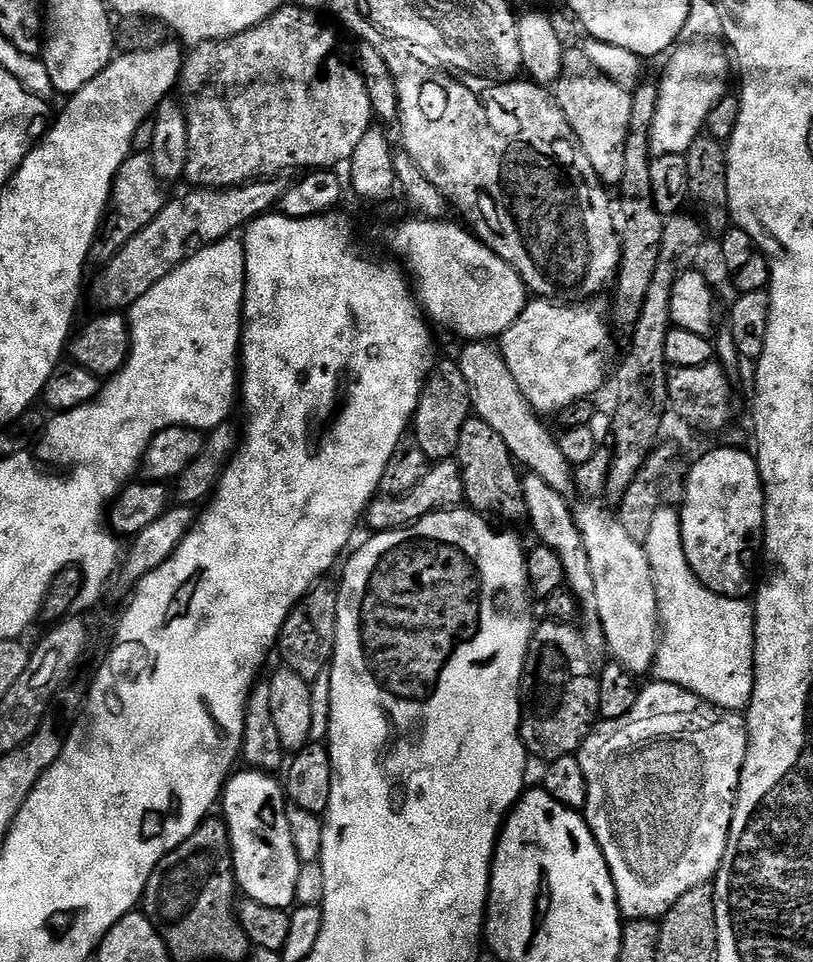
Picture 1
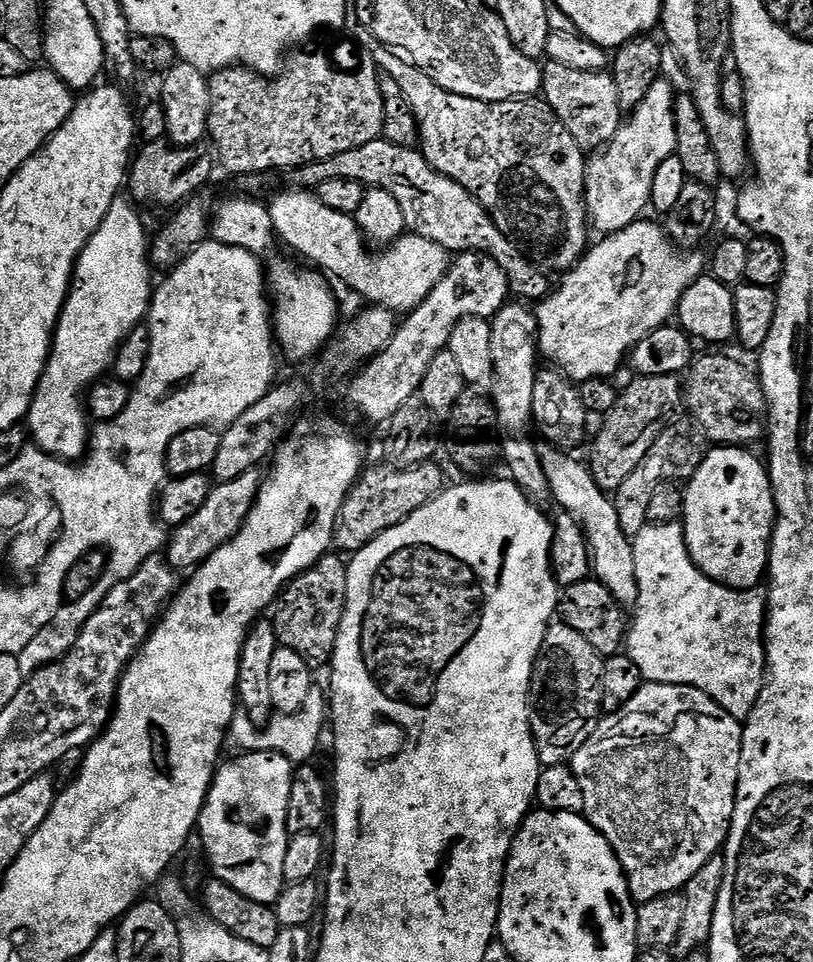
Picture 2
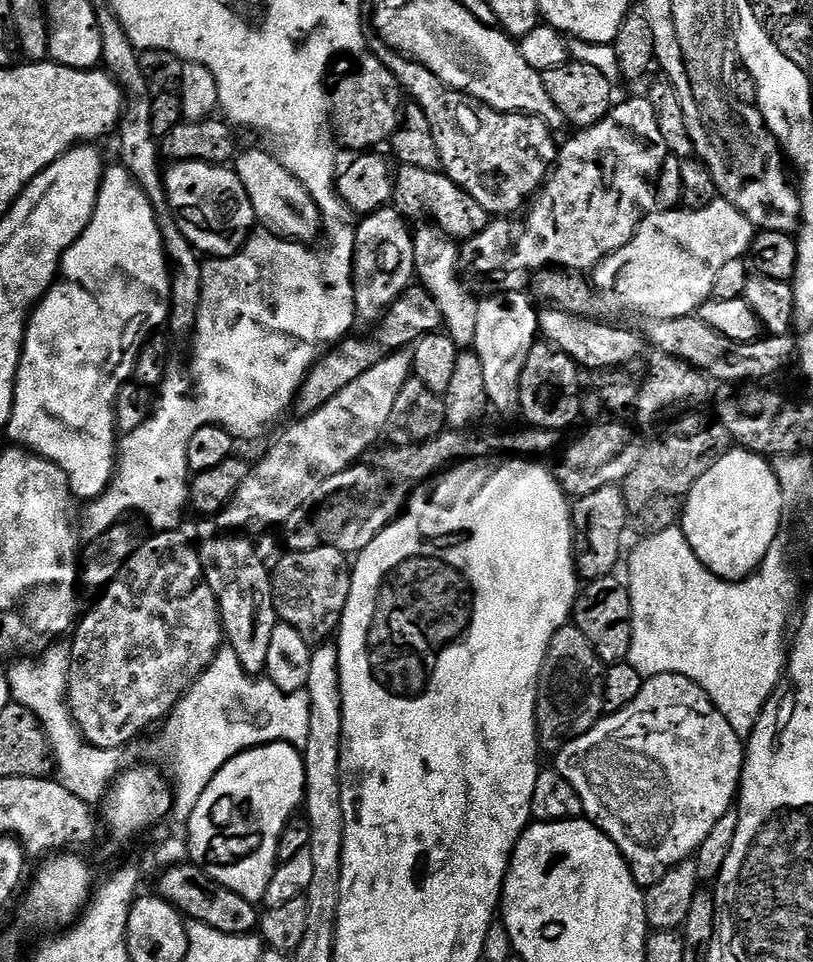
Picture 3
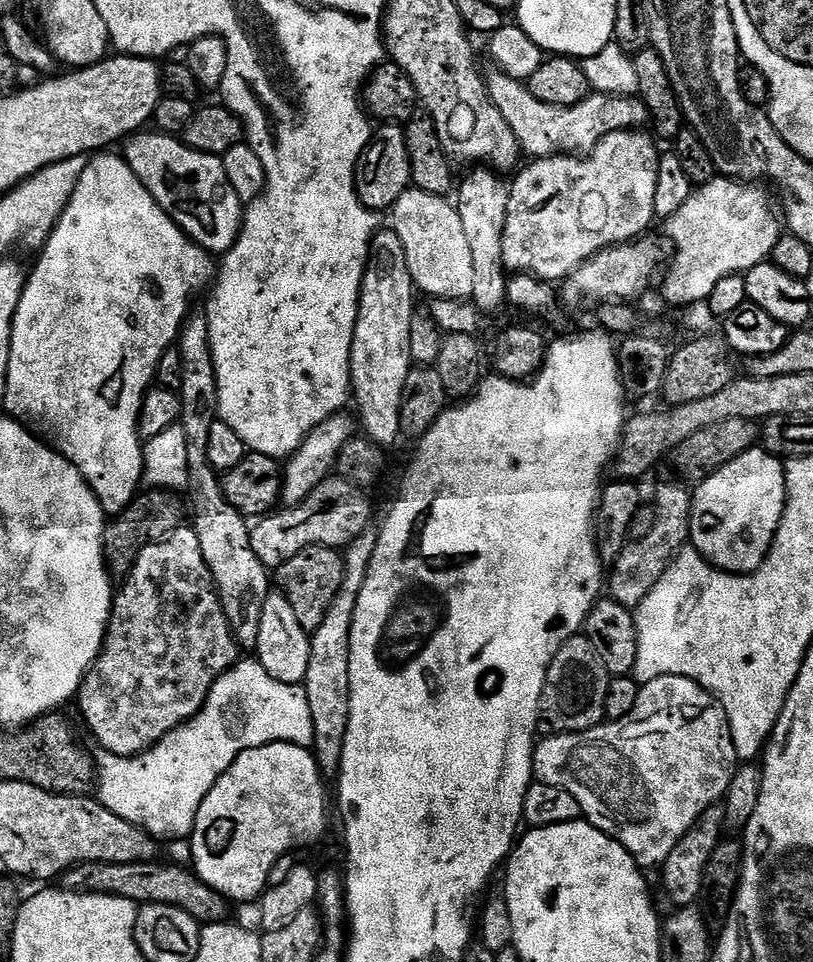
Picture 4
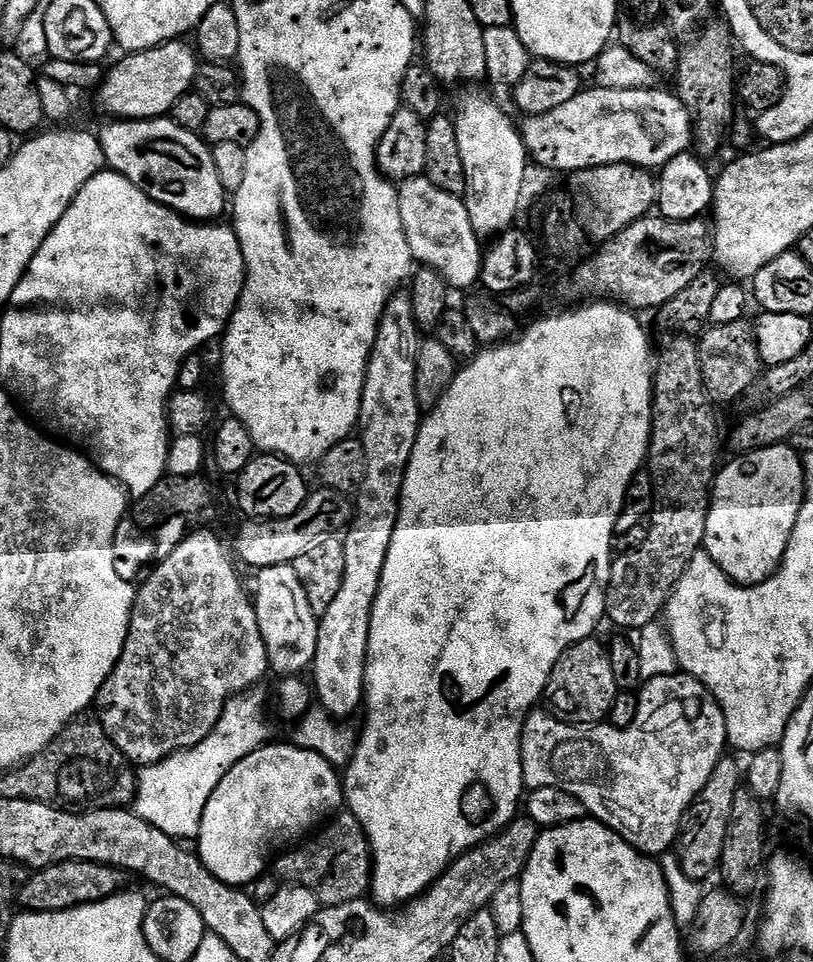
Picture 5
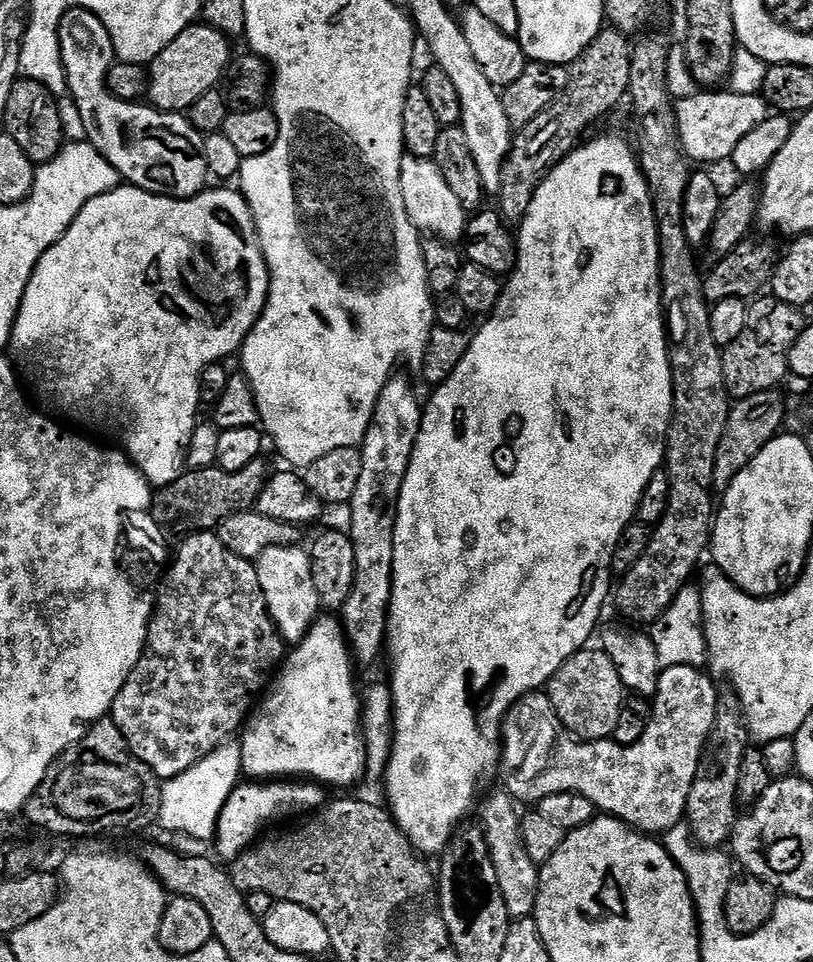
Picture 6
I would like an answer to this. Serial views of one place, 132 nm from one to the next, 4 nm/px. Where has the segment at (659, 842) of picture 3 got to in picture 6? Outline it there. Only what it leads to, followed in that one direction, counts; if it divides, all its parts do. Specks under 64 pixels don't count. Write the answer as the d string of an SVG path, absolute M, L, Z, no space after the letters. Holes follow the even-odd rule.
M690 666L663 669L657 692L651 701L652 717L647 717L642 738L633 744L618 744L611 738L581 742L560 723L552 710L547 691L531 692L523 696L515 708L504 715L502 759L498 769L499 775L504 775L503 791L513 801L525 800L528 806L535 805L550 794L577 792L590 798L590 802L601 813L615 816L645 834L667 832L685 819L690 786L694 786L700 760L704 757L704 744L714 726L718 688L712 685L713 677L704 674L701 669Z

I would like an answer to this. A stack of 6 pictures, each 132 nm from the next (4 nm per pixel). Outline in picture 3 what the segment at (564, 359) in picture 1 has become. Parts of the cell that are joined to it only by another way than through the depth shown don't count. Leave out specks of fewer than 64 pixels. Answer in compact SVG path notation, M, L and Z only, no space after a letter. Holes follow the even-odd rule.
M719 198L710 206L695 210L653 210L645 216L626 246L611 252L601 264L591 269L590 279L596 285L597 293L602 294L603 303L616 312L645 316L648 322L690 316L713 299L714 282L722 266L726 266L726 262L744 260L751 253L757 231L742 210Z

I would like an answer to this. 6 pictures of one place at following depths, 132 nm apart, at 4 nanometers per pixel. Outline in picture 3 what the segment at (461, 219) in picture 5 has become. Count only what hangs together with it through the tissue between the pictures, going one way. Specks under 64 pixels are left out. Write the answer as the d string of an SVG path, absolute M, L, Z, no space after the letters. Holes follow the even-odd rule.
M420 226L414 232L414 254L416 276L422 287L434 298L434 302L438 302L438 310L442 310L446 335L456 343L457 348L471 349L478 330L478 300L477 297L472 297L471 290L460 281L462 261L457 241L451 236L444 235L435 226Z

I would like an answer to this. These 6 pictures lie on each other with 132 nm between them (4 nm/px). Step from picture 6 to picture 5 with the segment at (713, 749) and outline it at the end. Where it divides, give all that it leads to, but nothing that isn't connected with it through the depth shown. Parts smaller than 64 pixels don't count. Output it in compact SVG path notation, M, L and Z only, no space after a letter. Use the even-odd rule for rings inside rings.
M725 758L718 762L718 766L714 766L710 782L702 786L695 802L688 807L674 845L674 854L678 862L682 862L686 878L704 882L707 876L717 875L722 858L722 846L726 842L726 826L730 826L730 809L734 807L734 794L740 787L742 787L741 765L739 768L731 758Z

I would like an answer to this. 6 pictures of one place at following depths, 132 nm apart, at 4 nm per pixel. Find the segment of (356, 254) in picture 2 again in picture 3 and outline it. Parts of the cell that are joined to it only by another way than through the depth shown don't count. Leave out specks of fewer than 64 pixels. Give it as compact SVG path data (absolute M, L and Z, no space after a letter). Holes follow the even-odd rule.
M260 148L241 151L234 161L234 170L242 186L246 186L246 194L250 194L250 206L254 206L254 214L263 231L309 246L315 245L316 239L321 239L322 221L314 198L271 151L263 152Z

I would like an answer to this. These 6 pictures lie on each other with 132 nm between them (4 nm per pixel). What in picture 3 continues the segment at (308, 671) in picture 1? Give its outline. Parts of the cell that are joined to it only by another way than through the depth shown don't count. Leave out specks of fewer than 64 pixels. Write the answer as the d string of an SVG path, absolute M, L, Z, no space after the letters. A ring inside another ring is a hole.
M320 544L314 550L283 553L284 557L271 569L274 606L281 624L294 626L302 638L313 646L319 646L337 631L346 610L352 585L352 569L349 553L329 544Z

